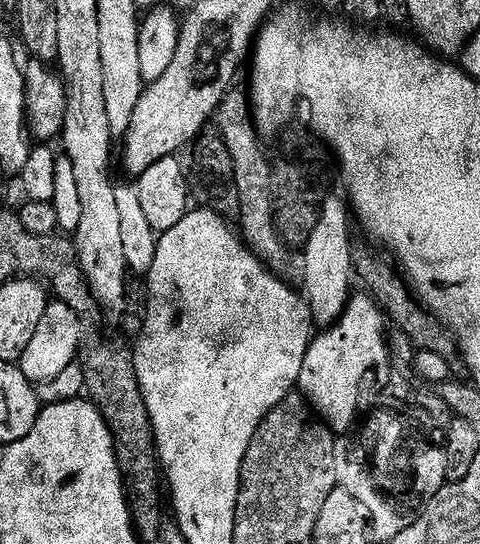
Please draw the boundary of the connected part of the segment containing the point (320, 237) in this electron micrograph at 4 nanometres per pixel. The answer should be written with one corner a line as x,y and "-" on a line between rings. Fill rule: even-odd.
326,196
321,202
319,223
315,223
315,231
311,231
311,239
307,239
307,243
303,246
305,266
307,267
303,296
308,304
309,313
313,316
313,324
317,327
328,327
335,324
349,305
351,296
349,288
352,287
353,281
355,285
355,274
353,272
355,248
353,249
353,241
349,238
349,221
351,225
351,209
347,204
346,198
344,196

